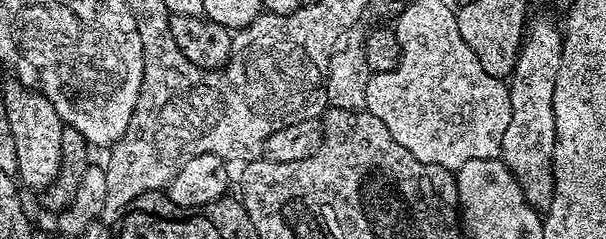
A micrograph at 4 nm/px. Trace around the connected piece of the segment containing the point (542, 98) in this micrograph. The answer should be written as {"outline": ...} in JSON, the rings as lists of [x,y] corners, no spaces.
{"outline":[[[532,16],[529,21],[529,28],[526,30],[523,43],[519,46],[519,54],[515,60],[515,66],[509,78],[509,97],[512,100],[512,114],[510,116],[509,127],[505,130],[504,138],[501,139],[500,154],[503,164],[509,167],[509,171],[517,179],[517,183],[521,187],[521,191],[525,195],[525,199],[534,209],[545,211],[549,207],[549,203],[553,199],[553,187],[555,180],[553,179],[553,143],[555,142],[555,116],[553,115],[553,87],[557,87],[557,71],[561,67],[561,51],[563,50],[563,35],[560,26],[555,25],[555,21],[551,17],[535,17]]]}

